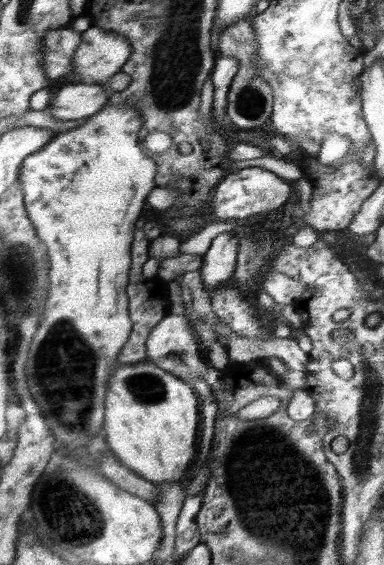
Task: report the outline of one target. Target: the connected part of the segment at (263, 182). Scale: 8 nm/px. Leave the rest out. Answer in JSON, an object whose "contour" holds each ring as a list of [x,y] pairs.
{"contour":[[[246,167],[235,170],[216,184],[211,192],[211,208],[215,219],[227,220],[227,218],[247,218],[261,215],[264,218],[271,210],[283,206],[290,198],[293,190],[287,181],[275,175],[275,173],[261,167]]]}

